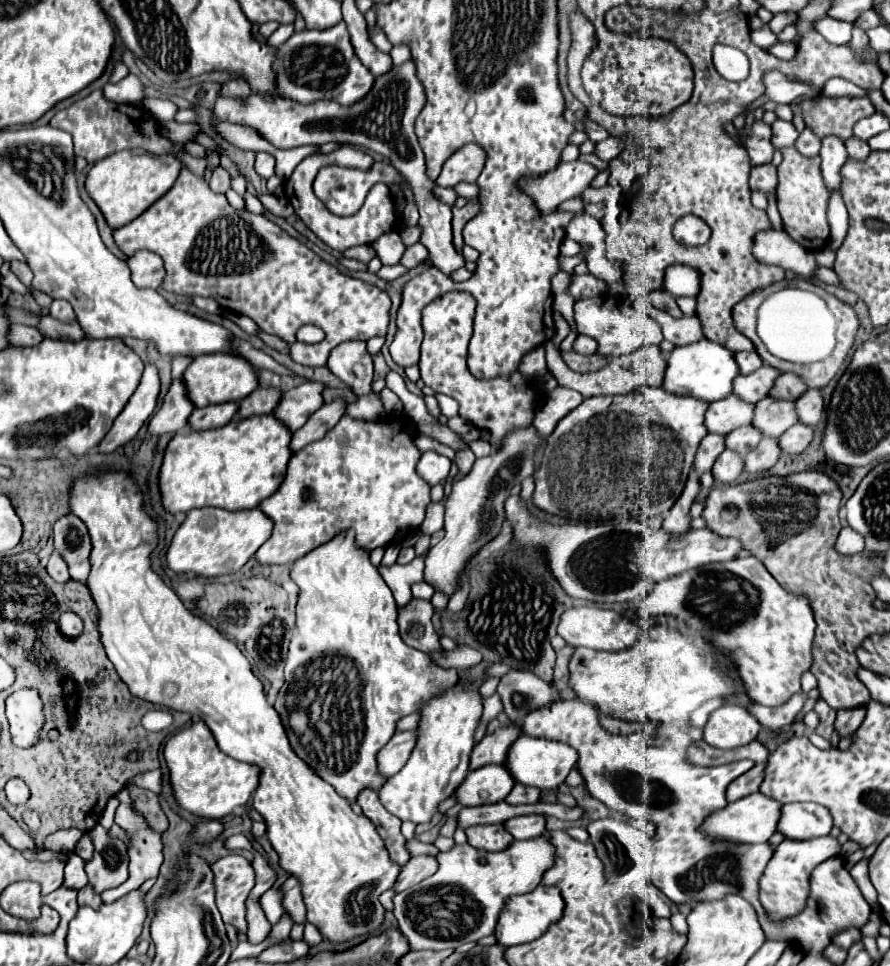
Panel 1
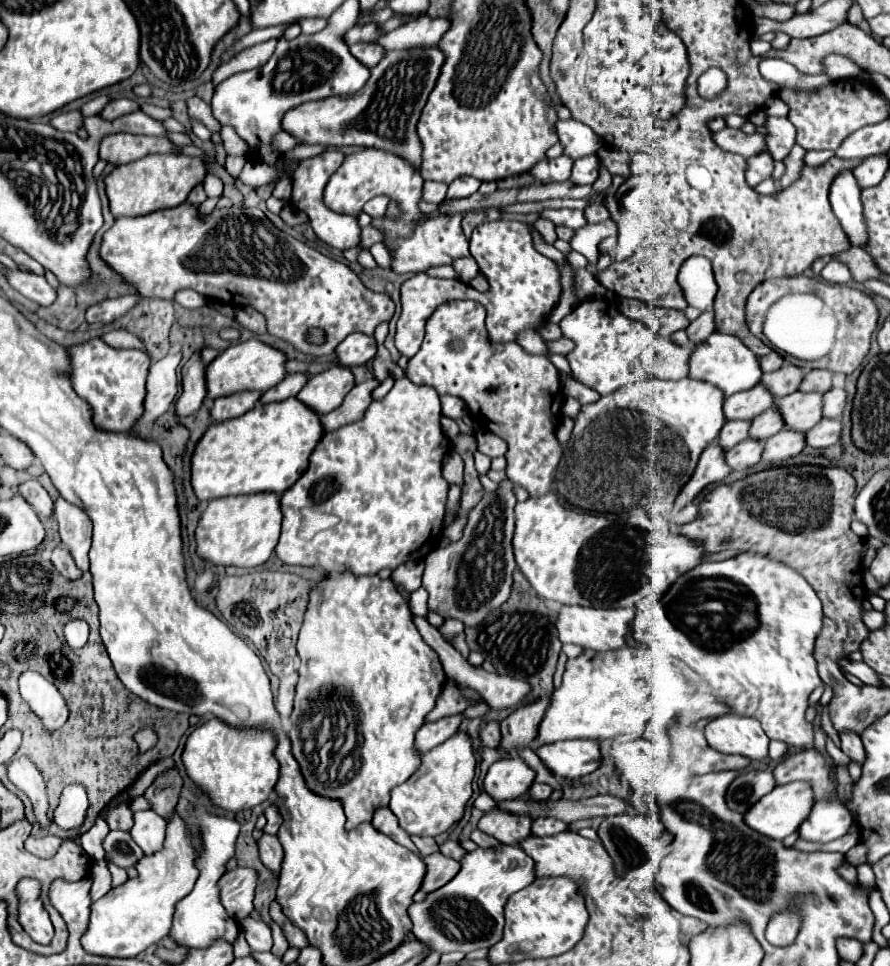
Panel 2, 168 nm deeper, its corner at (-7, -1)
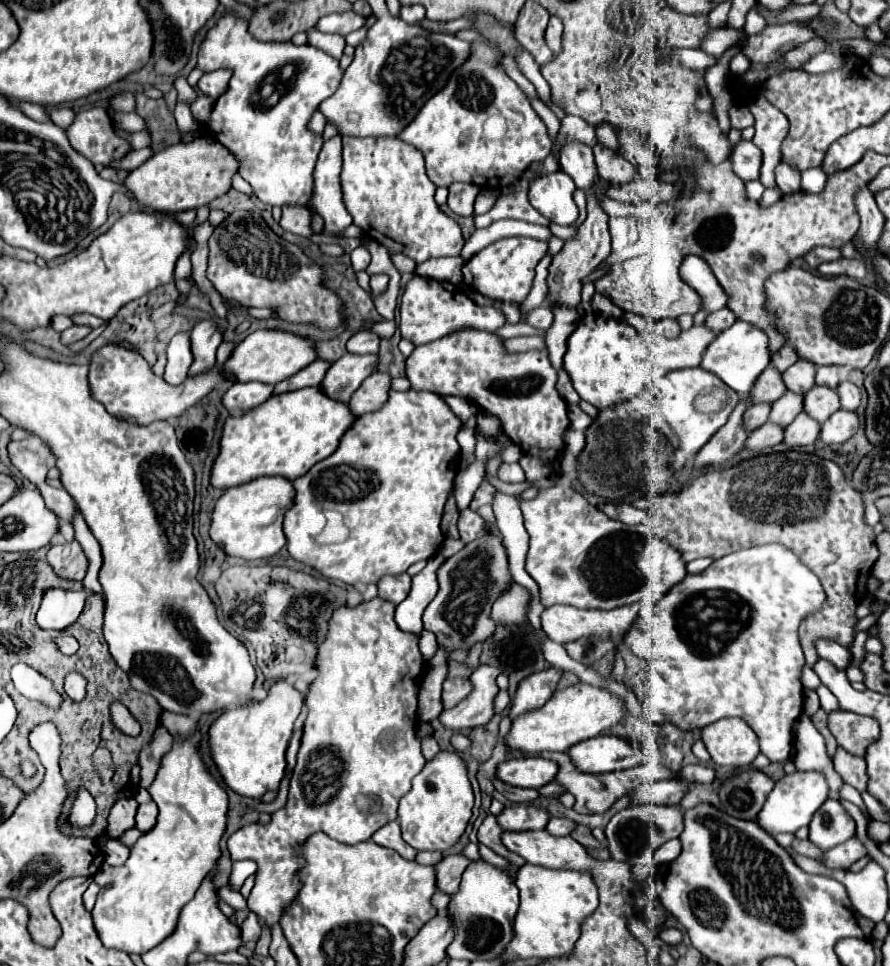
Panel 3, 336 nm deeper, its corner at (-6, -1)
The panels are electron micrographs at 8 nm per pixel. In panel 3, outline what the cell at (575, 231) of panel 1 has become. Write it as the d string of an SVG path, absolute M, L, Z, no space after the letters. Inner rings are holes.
M558 169L530 181L528 201L552 223L574 225L578 221L578 207L572 201L574 189L574 181Z

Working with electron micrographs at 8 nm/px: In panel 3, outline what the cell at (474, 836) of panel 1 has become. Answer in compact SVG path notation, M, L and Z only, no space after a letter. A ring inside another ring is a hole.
M512 805L496 815L502 831L538 831L546 827L548 811L532 805Z

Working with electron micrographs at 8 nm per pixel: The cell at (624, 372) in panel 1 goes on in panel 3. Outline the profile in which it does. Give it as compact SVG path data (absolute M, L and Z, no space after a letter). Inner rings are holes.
M704 325L692 327L688 331L682 331L676 339L664 339L656 337L650 345L652 355L660 367L666 371L686 369L686 367L698 367L704 349L712 343L716 335L710 333Z

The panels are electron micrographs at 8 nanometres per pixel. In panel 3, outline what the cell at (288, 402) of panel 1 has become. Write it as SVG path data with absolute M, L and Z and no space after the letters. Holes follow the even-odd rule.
M346 353L342 359L334 361L332 367L326 371L320 389L334 401L348 403L350 395L360 387L360 383L372 375L376 369L378 357L376 355L352 355Z

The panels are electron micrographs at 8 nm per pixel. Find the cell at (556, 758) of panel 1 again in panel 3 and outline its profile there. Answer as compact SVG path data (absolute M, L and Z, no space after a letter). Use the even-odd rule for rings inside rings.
M600 735L580 741L568 749L570 761L582 773L608 773L634 767L642 761L638 747L614 735Z

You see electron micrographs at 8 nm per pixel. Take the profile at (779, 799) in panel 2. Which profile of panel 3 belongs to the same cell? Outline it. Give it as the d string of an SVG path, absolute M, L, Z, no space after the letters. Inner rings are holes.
M796 771L792 775L782 777L772 793L768 795L762 811L758 813L756 821L758 825L762 825L762 829L766 829L770 835L778 835L778 833L796 833L800 827L806 827L812 819L812 815L820 809L820 805L828 799L828 783L824 779L822 773L814 773L814 771Z

